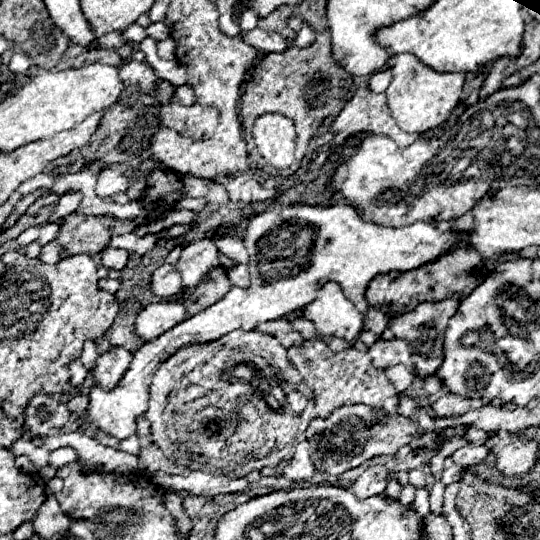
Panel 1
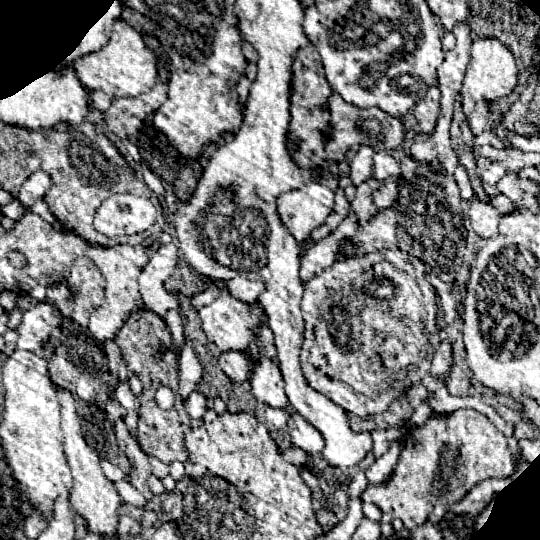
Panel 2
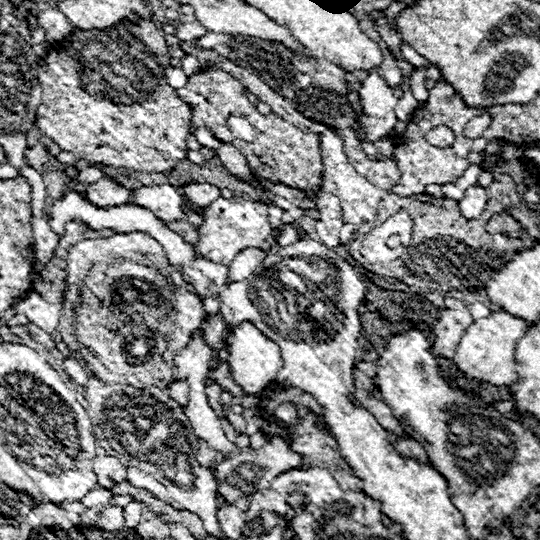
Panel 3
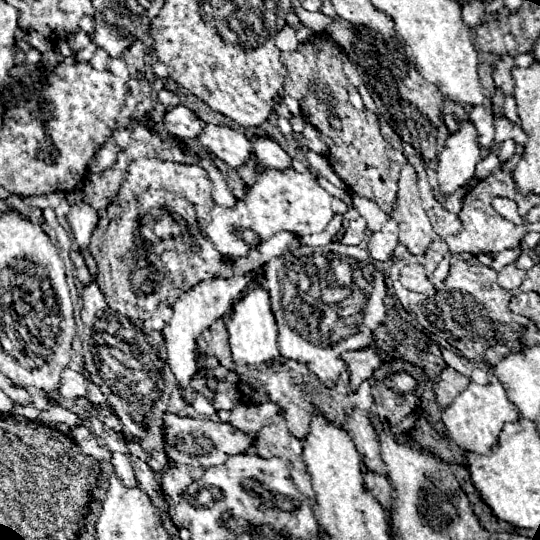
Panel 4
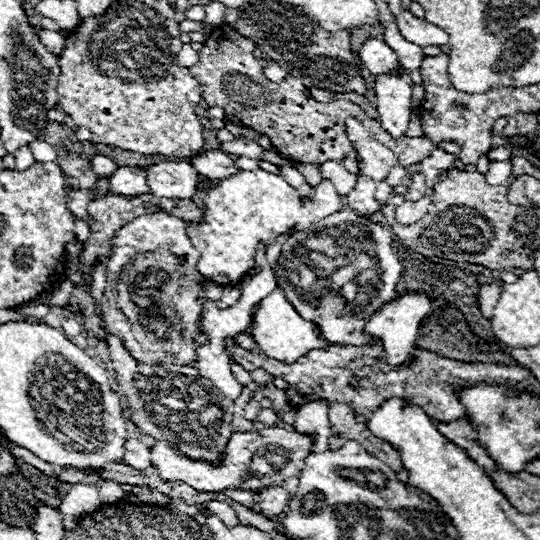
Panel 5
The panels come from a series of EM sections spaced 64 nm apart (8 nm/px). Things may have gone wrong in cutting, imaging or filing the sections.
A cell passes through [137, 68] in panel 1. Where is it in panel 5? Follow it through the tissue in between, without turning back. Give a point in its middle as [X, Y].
[394, 93]

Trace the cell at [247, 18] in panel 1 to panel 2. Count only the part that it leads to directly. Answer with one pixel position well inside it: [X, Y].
[13, 209]

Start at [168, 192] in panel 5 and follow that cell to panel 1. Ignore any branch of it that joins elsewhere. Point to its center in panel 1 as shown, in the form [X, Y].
[153, 321]

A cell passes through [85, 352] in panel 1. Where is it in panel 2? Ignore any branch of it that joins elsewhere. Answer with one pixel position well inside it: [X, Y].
[299, 457]

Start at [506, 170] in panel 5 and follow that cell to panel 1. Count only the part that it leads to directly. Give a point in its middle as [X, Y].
[264, 40]

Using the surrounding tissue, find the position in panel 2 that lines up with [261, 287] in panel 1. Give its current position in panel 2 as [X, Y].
[263, 270]

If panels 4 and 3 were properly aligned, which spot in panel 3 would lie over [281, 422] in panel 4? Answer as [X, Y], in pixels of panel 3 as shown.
[307, 432]

